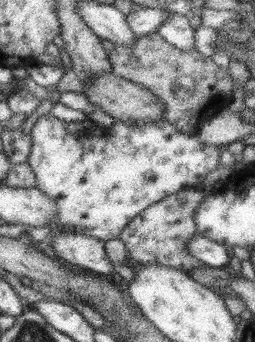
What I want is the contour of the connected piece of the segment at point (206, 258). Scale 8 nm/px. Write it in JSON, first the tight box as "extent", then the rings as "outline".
{"extent":[185,234,231,268],"outline":[[[200,234],[187,240],[185,249],[202,263],[214,268],[227,268],[231,258],[229,247],[215,243]]]}

